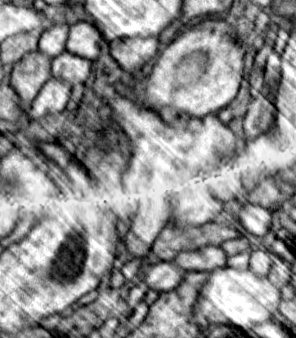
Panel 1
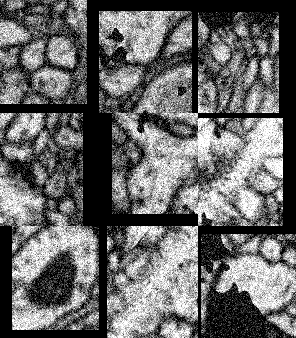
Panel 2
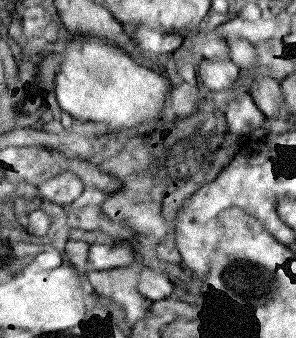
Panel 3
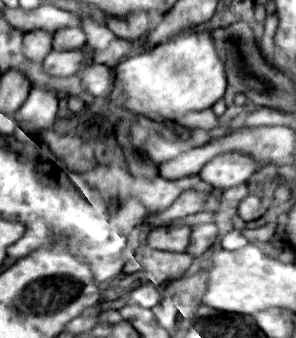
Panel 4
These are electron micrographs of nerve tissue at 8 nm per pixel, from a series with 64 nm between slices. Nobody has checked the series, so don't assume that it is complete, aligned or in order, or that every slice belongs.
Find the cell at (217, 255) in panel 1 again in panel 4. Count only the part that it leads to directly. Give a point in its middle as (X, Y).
(173, 238)

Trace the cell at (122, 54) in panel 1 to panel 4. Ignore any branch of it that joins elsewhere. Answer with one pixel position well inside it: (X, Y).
(131, 27)

